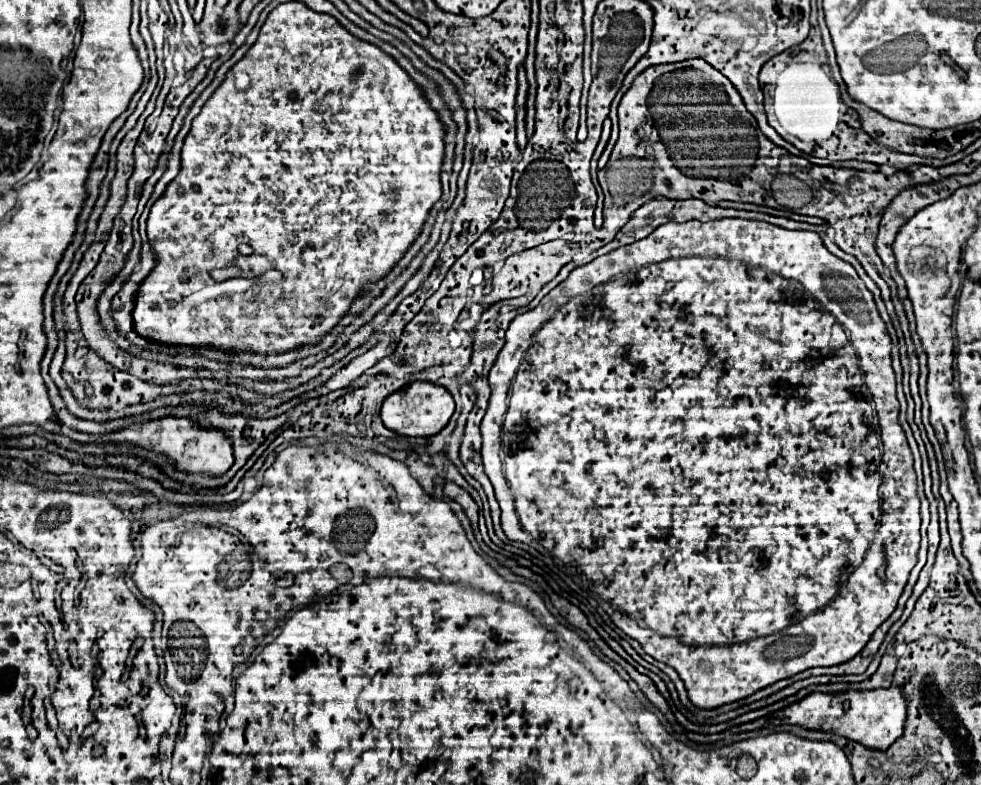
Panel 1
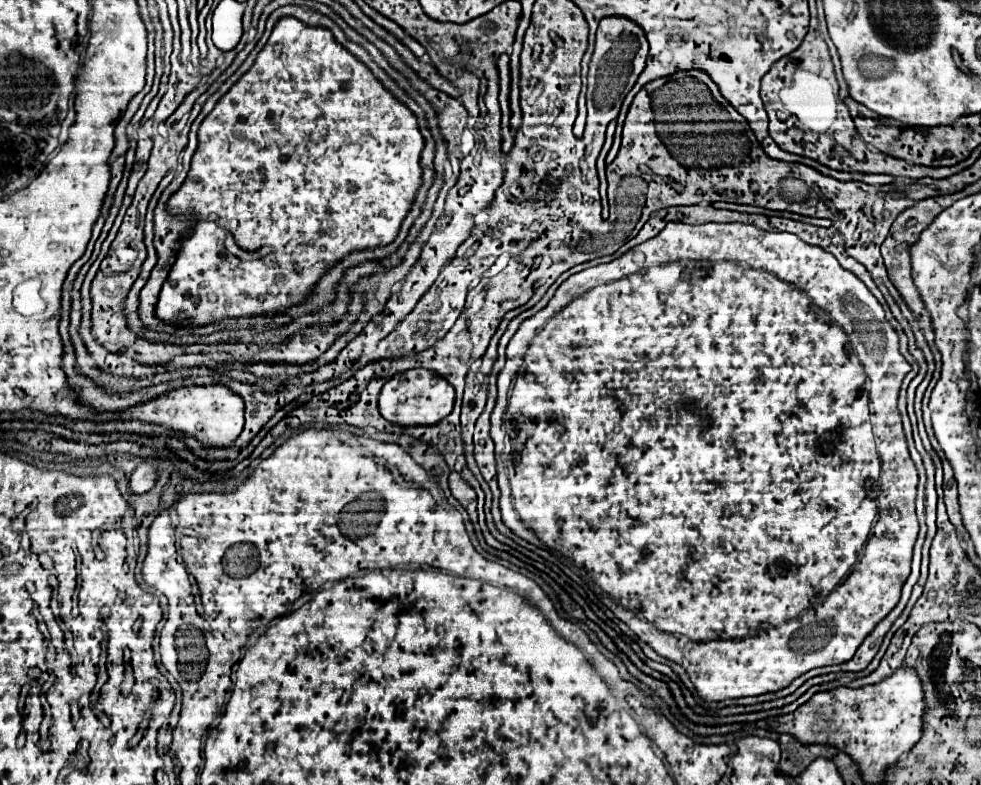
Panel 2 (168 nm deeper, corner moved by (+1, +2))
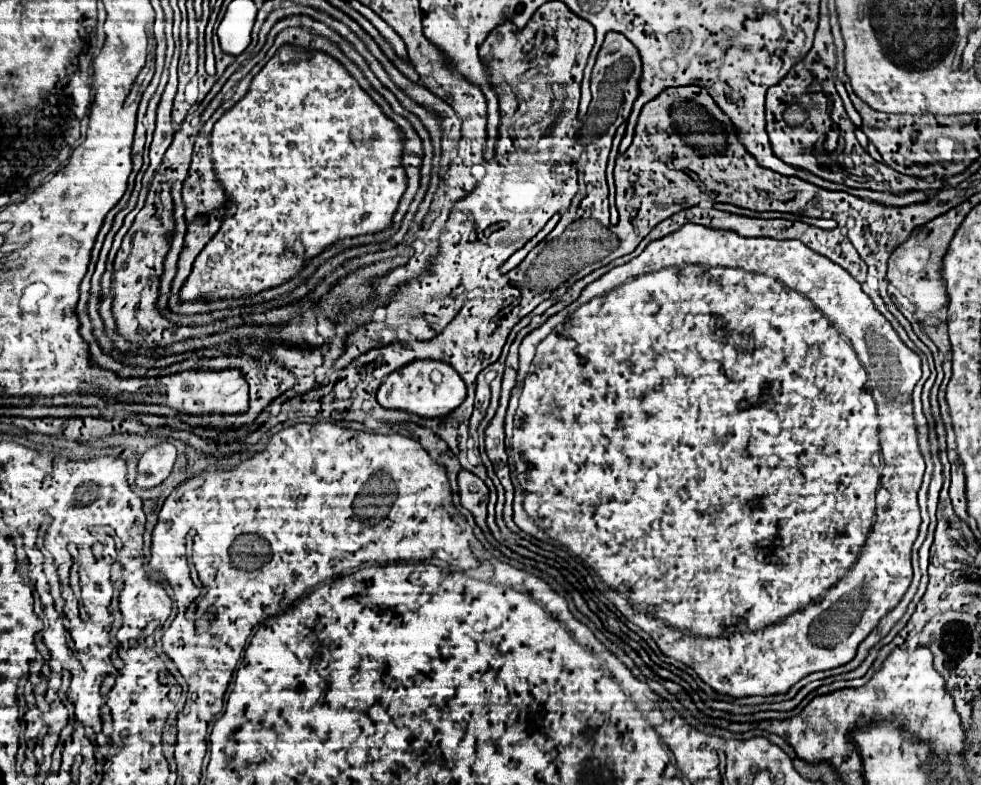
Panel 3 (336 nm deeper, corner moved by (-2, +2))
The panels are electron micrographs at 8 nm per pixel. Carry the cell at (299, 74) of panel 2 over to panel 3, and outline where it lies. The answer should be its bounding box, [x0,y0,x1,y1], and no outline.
[180,45,408,301]

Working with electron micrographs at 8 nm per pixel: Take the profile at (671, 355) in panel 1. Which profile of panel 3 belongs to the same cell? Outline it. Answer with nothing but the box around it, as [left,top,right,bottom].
[504,223,924,697]

